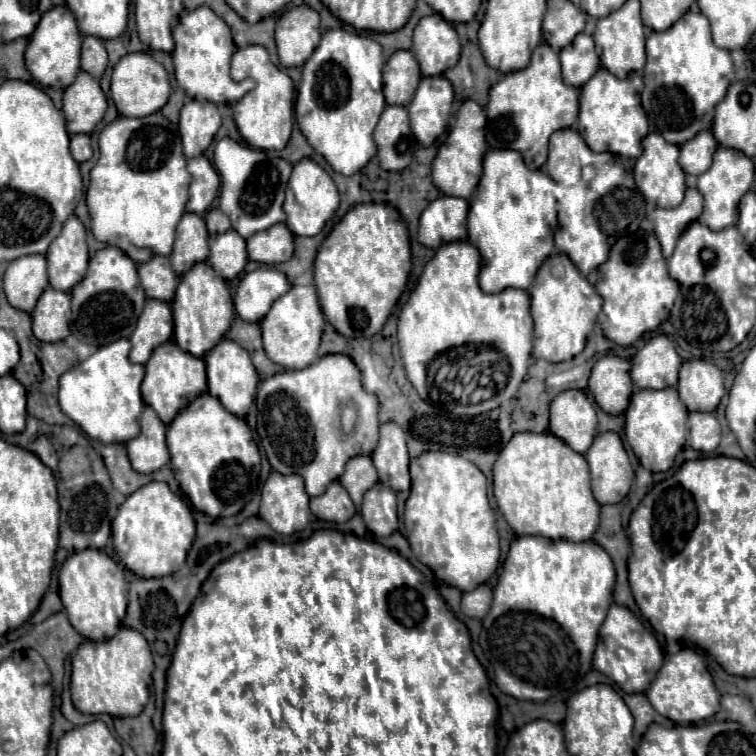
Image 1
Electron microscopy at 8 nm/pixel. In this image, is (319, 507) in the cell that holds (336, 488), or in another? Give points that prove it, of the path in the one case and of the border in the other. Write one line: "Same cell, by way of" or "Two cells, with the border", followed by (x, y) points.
Same cell, by way of (330, 499)

